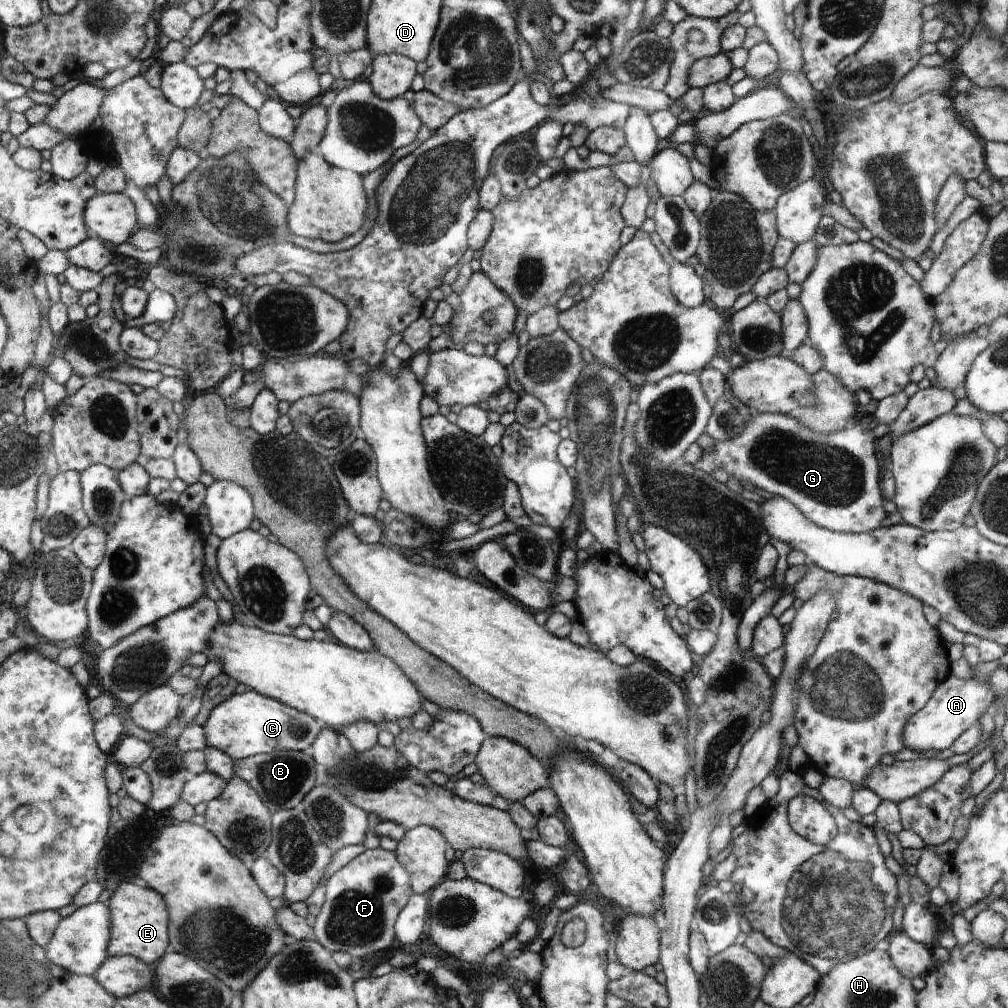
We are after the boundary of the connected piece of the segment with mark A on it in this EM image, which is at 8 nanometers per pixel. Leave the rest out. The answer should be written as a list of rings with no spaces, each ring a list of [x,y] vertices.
[[[950,674],[940,688],[936,687],[936,696],[928,708],[922,707],[907,720],[903,730],[903,741],[906,748],[926,752],[927,750],[943,751],[950,749],[958,736],[973,724],[979,722],[986,710],[992,709],[995,693],[988,684],[981,684],[975,678],[962,680]]]

